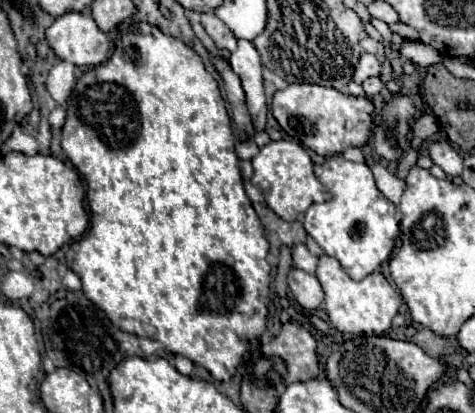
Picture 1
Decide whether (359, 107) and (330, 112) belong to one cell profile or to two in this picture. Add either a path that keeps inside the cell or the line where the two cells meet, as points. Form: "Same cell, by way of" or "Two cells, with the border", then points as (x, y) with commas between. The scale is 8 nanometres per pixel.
Same cell, by way of (351, 101)

